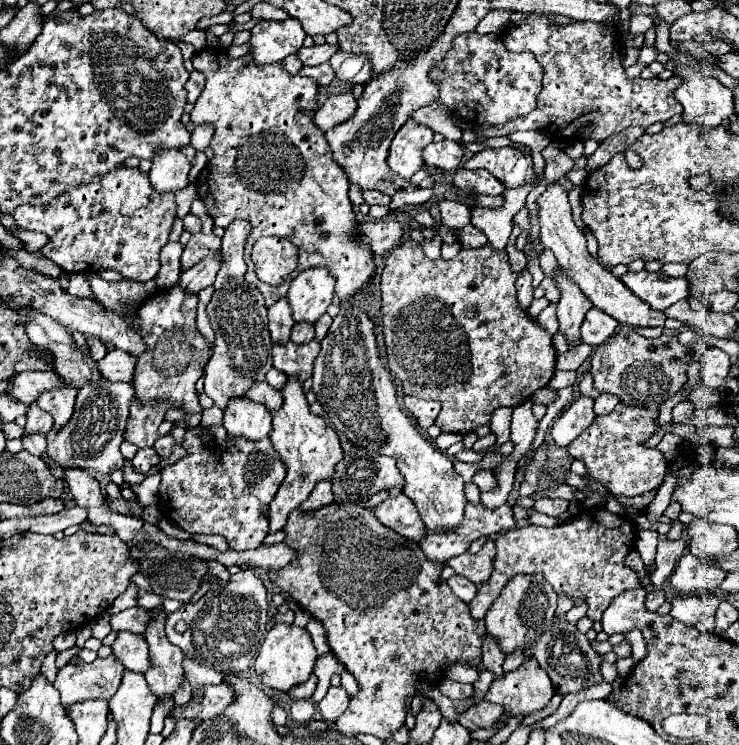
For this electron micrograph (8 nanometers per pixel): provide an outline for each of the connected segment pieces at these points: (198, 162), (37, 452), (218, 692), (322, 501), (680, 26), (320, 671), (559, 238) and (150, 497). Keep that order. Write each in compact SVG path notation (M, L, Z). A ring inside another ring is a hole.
M198 151L191 163L191 171L188 176L191 183L196 182L200 172L206 167L206 164L208 164L208 158L206 158L205 153Z
M32 434L32 436L24 436L22 438L24 450L28 450L34 456L42 456L46 452L46 438L40 434Z
M226 682L218 684L218 686L206 686L204 688L204 700L200 704L196 704L194 700L190 700L190 704L186 708L174 710L172 714L176 718L192 718L196 722L202 720L212 720L216 716L220 716L220 712L224 712L224 708L228 708L232 702L236 700L236 692L232 686L228 686Z
M324 480L322 484L316 484L316 490L312 490L310 498L300 506L300 512L314 512L322 506L328 506L334 502L334 494L332 494L332 484L328 480Z
M690 12L690 14L678 18L678 20L672 24L670 40L678 40L678 42L694 40L696 36L704 34L706 30L708 30L706 16L704 16L704 14L698 14L698 12Z
M328 654L328 656L324 656L324 658L320 658L320 660L316 662L314 674L318 676L318 686L316 686L316 692L312 694L312 702L314 702L314 704L318 704L318 702L324 698L324 694L326 694L328 688L330 688L332 676L334 676L334 674L342 674L342 670L344 670L344 666L336 660L334 654Z
M548 184L544 194L538 196L538 222L540 222L540 242L544 248L550 248L562 268L580 284L582 292L592 300L592 304L610 316L614 316L620 324L632 324L632 326L664 326L666 314L662 310L654 310L648 304L644 304L640 298L636 298L618 278L612 276L610 270L606 270L602 264L598 264L596 258L588 254L586 248L586 236L584 232L574 224L572 220L572 208L568 202L568 192L558 184Z
M154 474L147 477L140 485L130 485L130 489L134 490L140 496L140 502L144 504L154 504L158 502L158 487L161 481L161 474Z

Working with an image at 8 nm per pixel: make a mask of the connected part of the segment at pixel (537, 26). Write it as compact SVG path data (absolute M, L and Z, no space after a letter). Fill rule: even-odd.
M532 14L520 26L508 26L502 30L504 46L510 52L528 50L536 56L544 70L544 86L538 94L536 108L502 126L476 126L480 136L506 136L516 130L544 130L552 138L570 140L578 136L578 130L588 122L594 124L590 138L602 142L610 134L616 134L628 126L648 128L654 122L666 122L682 112L680 102L672 96L672 90L680 84L680 78L626 78L620 62L620 40L604 30L604 24L576 22L572 26L556 26L548 18Z

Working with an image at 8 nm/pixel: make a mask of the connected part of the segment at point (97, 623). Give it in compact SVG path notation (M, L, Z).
M104 612L104 616L98 616L98 618L92 622L92 634L102 640L102 638L108 636L110 632L112 632L112 628L110 628L110 612Z

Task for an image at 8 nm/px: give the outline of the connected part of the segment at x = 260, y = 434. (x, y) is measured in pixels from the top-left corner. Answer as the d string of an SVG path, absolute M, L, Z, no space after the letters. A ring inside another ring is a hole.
M248 398L232 400L224 410L224 428L236 438L262 440L272 432L272 414L264 404L256 404Z

